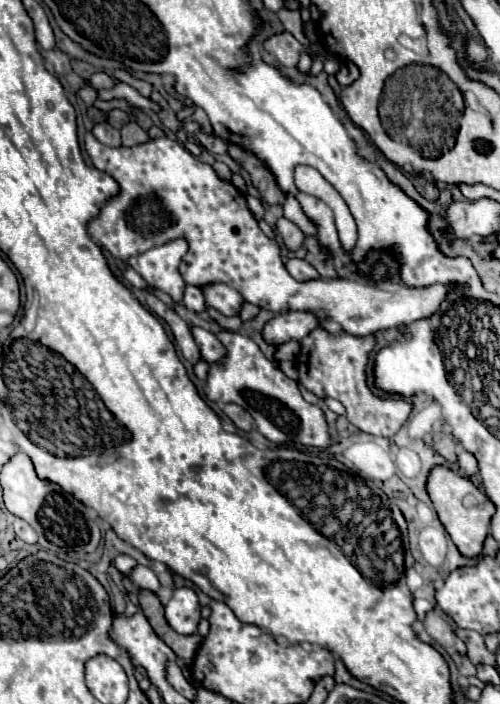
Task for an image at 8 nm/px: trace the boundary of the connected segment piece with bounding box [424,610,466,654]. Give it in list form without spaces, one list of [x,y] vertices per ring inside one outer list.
[[[430,610],[424,618],[424,628],[426,632],[444,648],[456,648],[458,652],[466,654],[466,644],[456,636],[454,628],[450,626],[450,622],[442,616],[436,614],[436,610]]]

